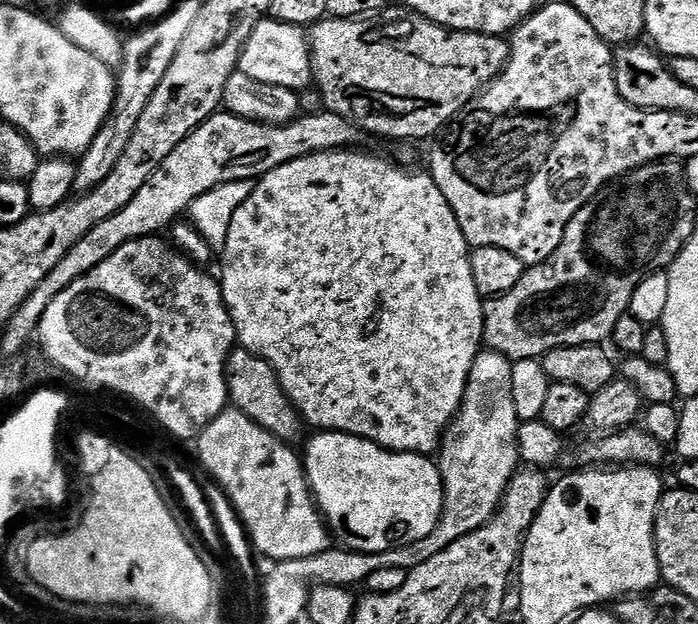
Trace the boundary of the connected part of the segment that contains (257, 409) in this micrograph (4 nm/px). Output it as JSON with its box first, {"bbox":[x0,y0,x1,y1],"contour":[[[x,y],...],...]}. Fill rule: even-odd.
{"bbox":[226,348,306,446],"contour":[[[233,348],[226,362],[226,382],[228,383],[228,399],[231,407],[237,412],[246,414],[258,426],[262,426],[270,434],[274,434],[285,444],[292,446],[296,439],[306,431],[306,425],[300,411],[290,402],[284,393],[276,372],[265,360],[253,356],[245,348]]]}

